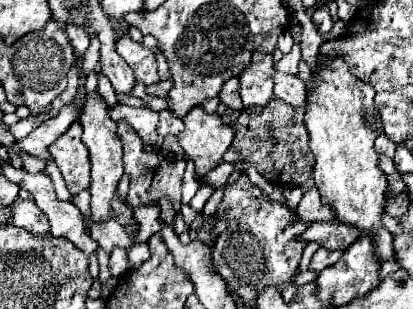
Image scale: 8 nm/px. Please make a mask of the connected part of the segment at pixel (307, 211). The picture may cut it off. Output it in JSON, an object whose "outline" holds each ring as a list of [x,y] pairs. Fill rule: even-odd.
{"outline":[[[313,187],[309,189],[297,211],[295,211],[297,219],[303,221],[303,223],[317,223],[317,221],[335,221],[333,219],[333,211],[329,211],[329,207],[321,207],[321,197],[319,197],[319,191]]]}

